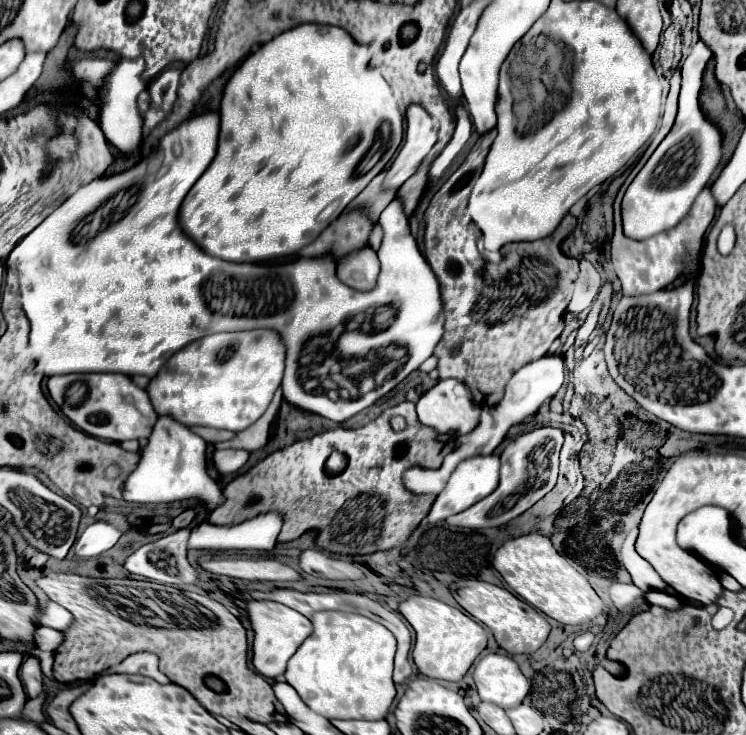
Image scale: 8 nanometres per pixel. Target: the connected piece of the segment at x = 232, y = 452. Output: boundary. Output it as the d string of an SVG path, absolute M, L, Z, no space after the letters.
M226 449L226 451L214 451L214 465L220 475L226 475L238 471L248 461L246 449Z

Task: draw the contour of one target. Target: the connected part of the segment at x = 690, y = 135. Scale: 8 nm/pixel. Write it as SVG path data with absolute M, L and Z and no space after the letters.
M700 39L692 45L690 55L682 63L682 89L676 123L652 153L648 163L642 167L642 171L636 175L622 201L624 235L630 239L648 239L680 223L696 195L708 187L712 173L722 157L722 135L718 127L704 117L698 101L698 93L702 89L702 73L710 57L712 51Z

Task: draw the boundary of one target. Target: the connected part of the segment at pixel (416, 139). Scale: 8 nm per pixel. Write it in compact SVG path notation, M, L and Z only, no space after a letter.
M418 105L408 107L406 111L406 119L408 119L408 127L406 127L406 137L404 143L394 159L394 163L390 165L386 179L382 183L384 189L398 189L424 161L424 157L430 153L430 149L436 143L436 131L438 137L438 123Z

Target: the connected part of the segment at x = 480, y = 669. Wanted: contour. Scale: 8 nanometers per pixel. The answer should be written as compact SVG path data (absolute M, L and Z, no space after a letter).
M500 653L482 657L474 667L474 683L482 701L496 703L502 709L516 707L530 693L530 683L522 675L518 663Z

